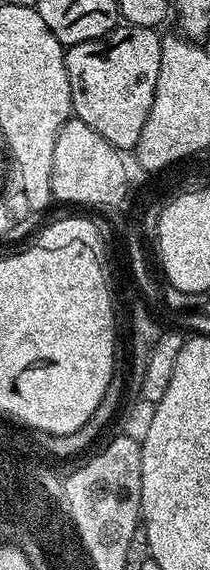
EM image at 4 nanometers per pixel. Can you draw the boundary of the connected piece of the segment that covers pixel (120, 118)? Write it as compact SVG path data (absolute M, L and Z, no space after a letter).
M119 24L104 38L81 42L65 51L73 117L100 132L119 152L133 151L156 96L162 40L155 28Z

